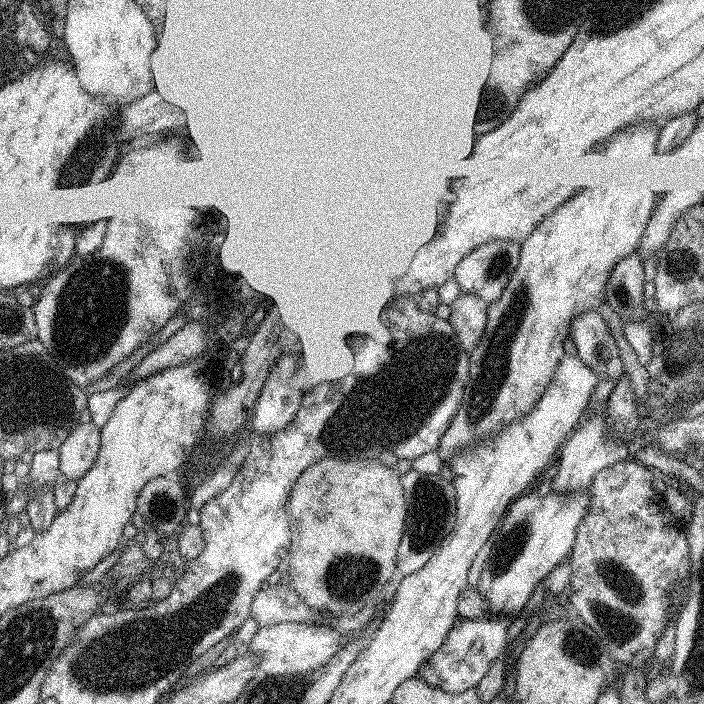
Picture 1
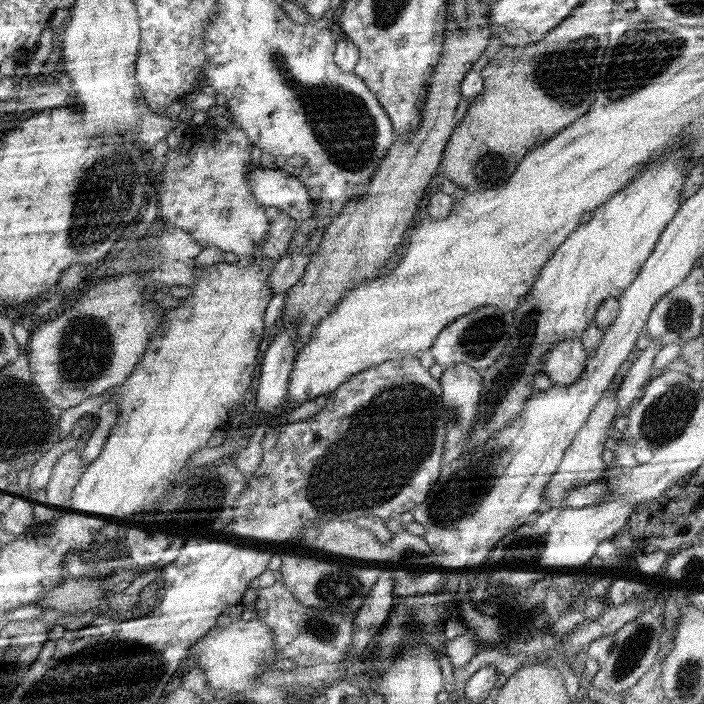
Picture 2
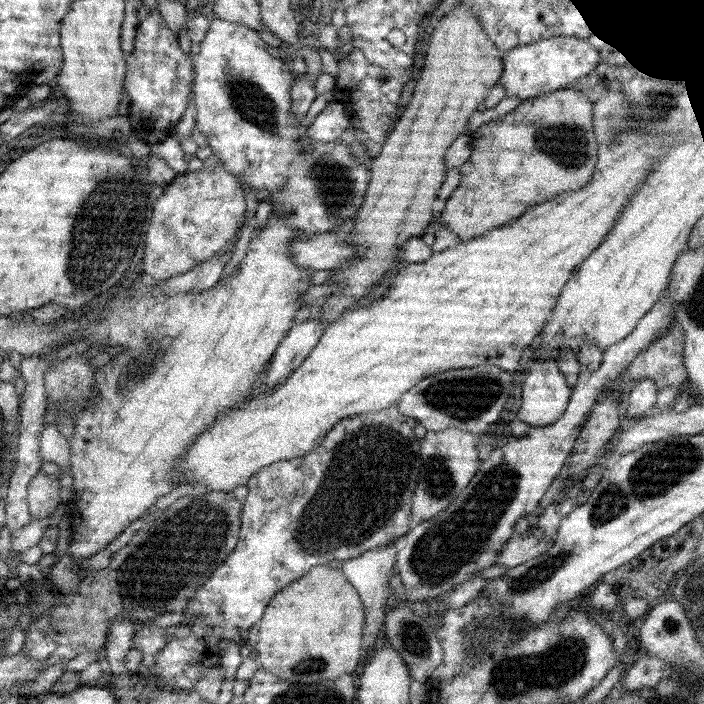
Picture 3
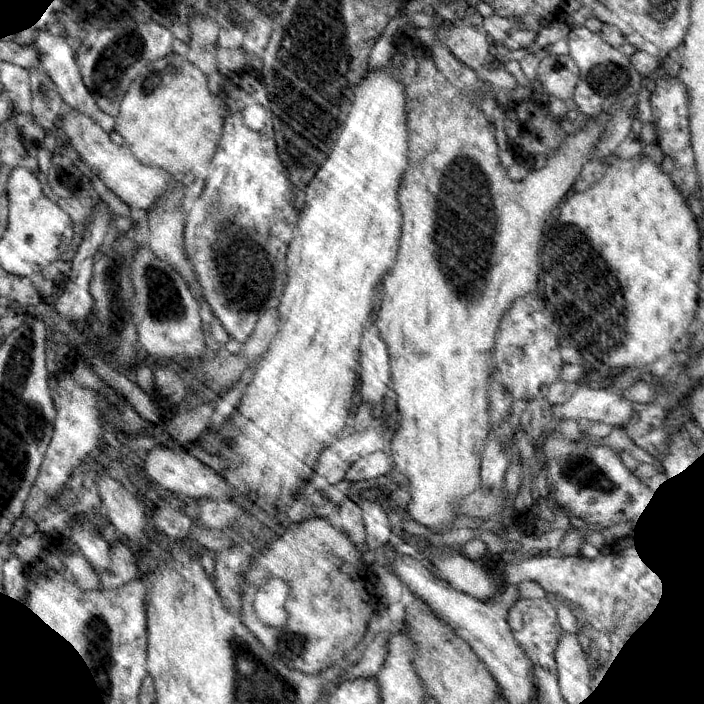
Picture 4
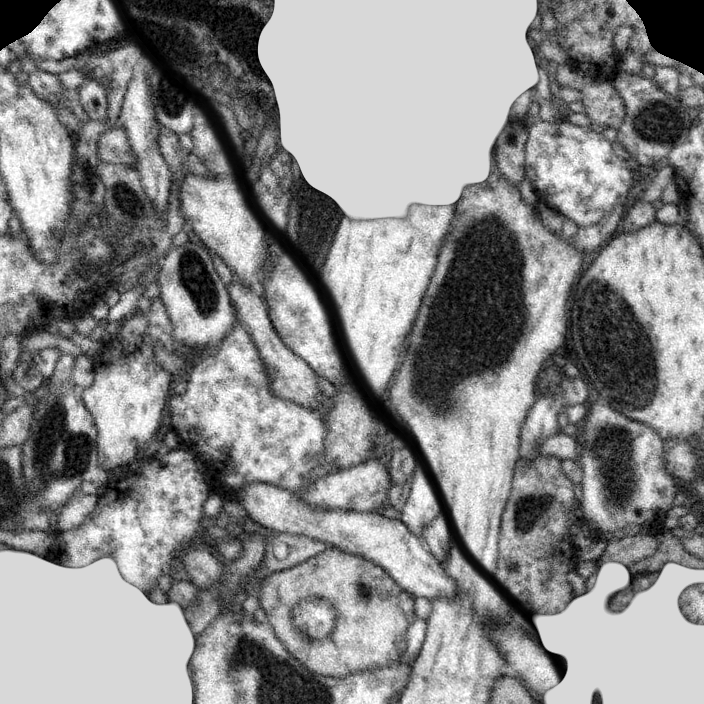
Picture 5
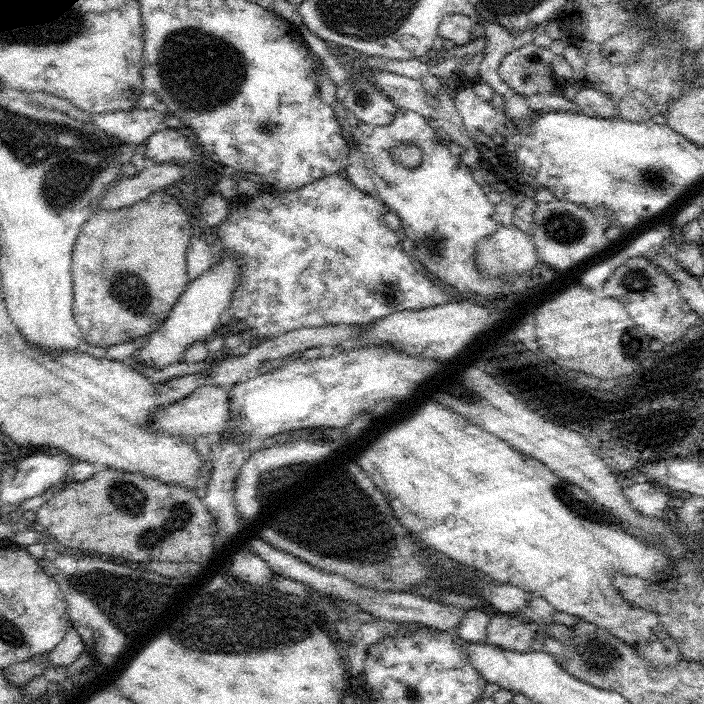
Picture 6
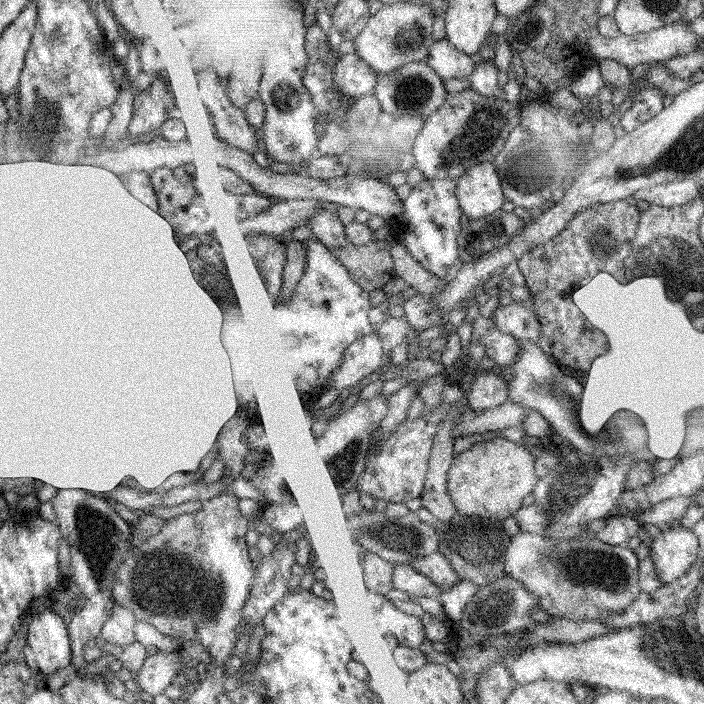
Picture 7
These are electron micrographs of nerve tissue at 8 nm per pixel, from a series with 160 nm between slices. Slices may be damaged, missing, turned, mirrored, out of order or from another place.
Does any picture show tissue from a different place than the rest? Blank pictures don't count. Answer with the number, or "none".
7

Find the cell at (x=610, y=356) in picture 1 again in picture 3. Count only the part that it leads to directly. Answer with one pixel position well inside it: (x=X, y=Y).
(x=546, y=395)

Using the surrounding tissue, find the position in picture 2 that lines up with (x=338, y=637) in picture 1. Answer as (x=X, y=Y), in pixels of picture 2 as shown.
(x=317, y=651)

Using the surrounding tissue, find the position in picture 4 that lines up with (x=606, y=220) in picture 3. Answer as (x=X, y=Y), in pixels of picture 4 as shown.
(x=219, y=616)

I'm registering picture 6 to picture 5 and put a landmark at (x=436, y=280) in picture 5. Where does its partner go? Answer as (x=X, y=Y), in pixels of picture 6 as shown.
(x=378, y=495)

